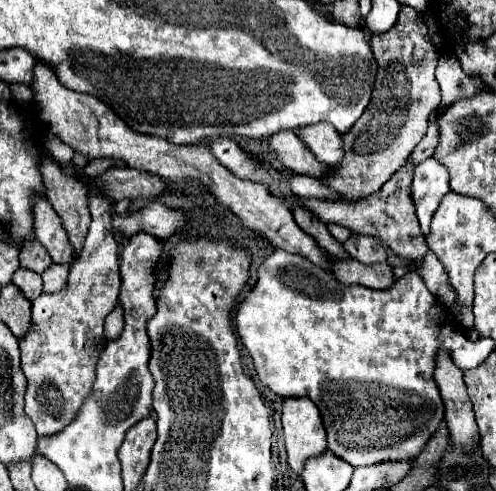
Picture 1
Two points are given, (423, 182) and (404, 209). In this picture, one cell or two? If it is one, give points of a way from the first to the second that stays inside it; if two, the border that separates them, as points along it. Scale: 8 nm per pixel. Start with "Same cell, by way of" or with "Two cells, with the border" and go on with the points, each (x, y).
Two cells, with the border (415, 167), (411, 183), (411, 197), (420, 228), (425, 237)

